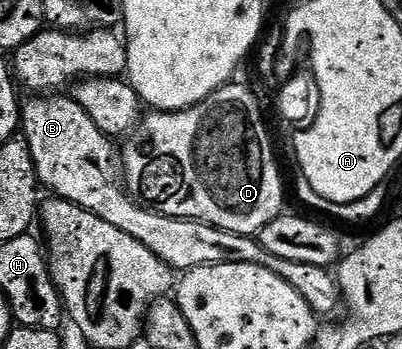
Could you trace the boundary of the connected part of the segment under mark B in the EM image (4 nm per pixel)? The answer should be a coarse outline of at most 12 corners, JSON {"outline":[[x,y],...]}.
{"outline":[[31,96],[35,174],[182,272],[257,264],[316,315],[340,309],[328,267],[258,237],[165,216],[127,193],[112,139],[74,97]]}

